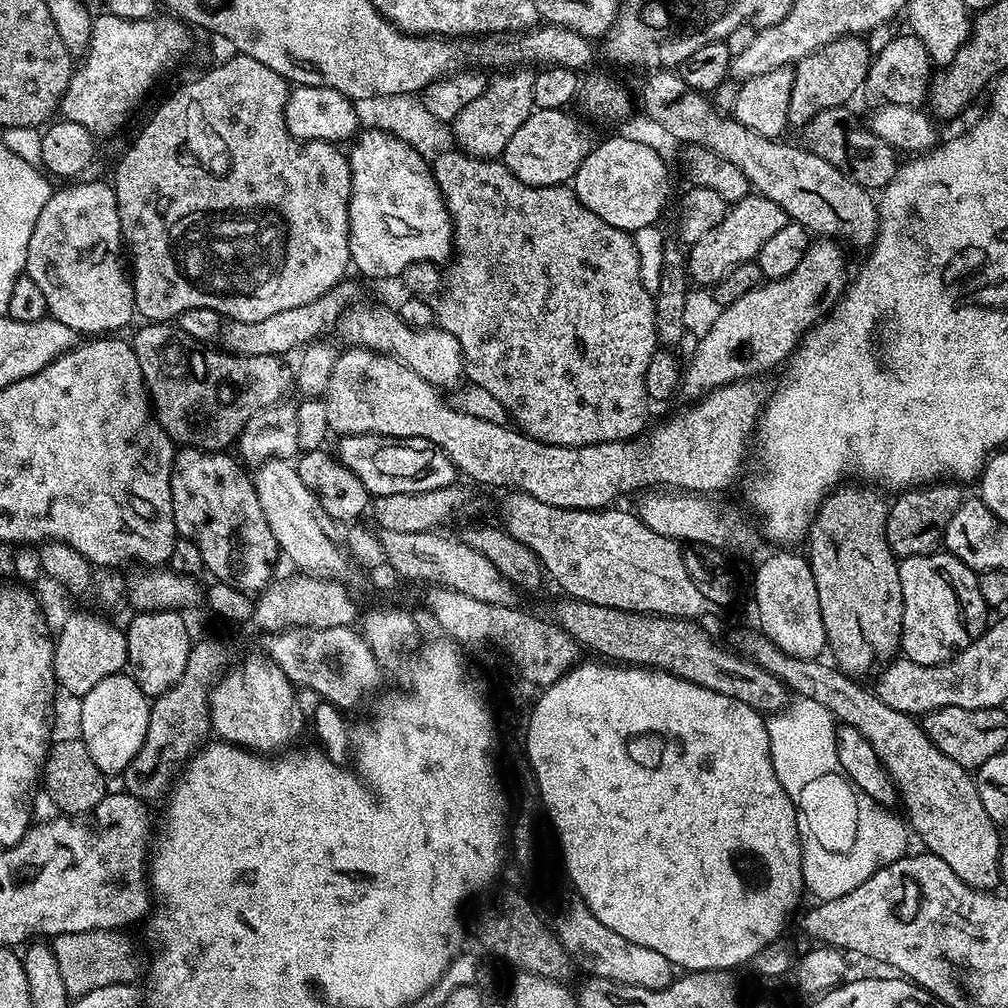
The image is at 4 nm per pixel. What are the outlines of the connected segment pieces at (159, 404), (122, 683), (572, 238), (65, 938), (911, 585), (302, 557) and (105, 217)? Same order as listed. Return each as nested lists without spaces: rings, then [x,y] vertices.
[[[150,322],[142,325],[142,327],[133,337],[130,343],[135,352],[135,357],[138,360],[139,369],[142,370],[144,385],[148,390],[149,401],[153,408],[153,415],[156,421],[162,426],[162,430],[172,440],[173,445],[183,446],[185,448],[199,448],[201,452],[219,452],[221,450],[228,450],[237,443],[240,432],[246,426],[246,422],[250,422],[250,418],[254,418],[254,414],[262,409],[269,408],[269,406],[279,403],[285,396],[283,396],[294,384],[293,369],[287,366],[283,357],[274,355],[240,355],[236,356],[232,353],[227,353],[223,350],[200,350],[199,343],[189,338],[189,336],[177,328],[174,324],[168,322]]]
[[[121,674],[102,678],[102,682],[85,694],[79,704],[79,739],[84,741],[86,750],[90,750],[90,758],[94,758],[94,766],[98,766],[105,777],[119,777],[142,750],[142,742],[146,742],[152,709],[149,697],[131,675]]]
[[[445,150],[431,161],[432,177],[440,187],[444,205],[452,215],[452,243],[454,255],[452,269],[447,269],[442,284],[444,300],[444,320],[442,327],[458,338],[460,353],[464,356],[464,376],[471,383],[482,386],[508,411],[511,423],[526,436],[533,436],[544,444],[561,444],[577,448],[587,444],[605,444],[615,440],[631,440],[643,433],[644,402],[649,399],[644,379],[652,356],[658,351],[655,330],[653,293],[640,280],[640,263],[635,239],[629,233],[602,222],[594,210],[586,210],[571,187],[563,184],[554,186],[530,186],[522,182],[511,170],[496,158],[469,156],[463,150]]]
[[[94,930],[62,934],[51,941],[69,997],[85,996],[90,994],[90,990],[102,990],[102,986],[111,984],[136,984],[139,976],[141,979],[146,970],[146,956],[144,960],[139,946],[124,935],[128,934],[120,930]]]
[[[947,550],[927,556],[905,556],[899,561],[902,582],[902,634],[900,652],[903,659],[922,666],[945,664],[966,650],[986,627],[984,615],[990,612],[978,590],[978,576],[970,566],[954,558]]]
[[[267,460],[255,469],[252,484],[258,494],[258,506],[262,506],[262,514],[270,526],[270,534],[274,534],[277,549],[288,555],[288,560],[293,569],[306,572],[310,576],[326,576],[329,578],[344,578],[350,565],[350,557],[342,547],[341,541],[336,540],[328,533],[324,523],[329,523],[329,517],[319,504],[319,498],[311,492],[306,484],[299,478],[298,470],[292,460]]]
[[[92,180],[89,184],[72,182],[69,188],[53,191],[50,202],[42,206],[38,222],[34,222],[34,234],[30,234],[30,246],[26,254],[28,263],[26,275],[42,290],[46,298],[48,316],[70,326],[77,334],[116,334],[137,315],[136,299],[132,293],[132,281],[126,271],[126,260],[120,257],[122,237],[116,189],[111,183],[99,184]]]

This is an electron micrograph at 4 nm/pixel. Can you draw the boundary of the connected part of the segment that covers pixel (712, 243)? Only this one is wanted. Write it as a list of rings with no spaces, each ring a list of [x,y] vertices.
[[[759,194],[743,196],[729,207],[727,214],[714,226],[714,230],[702,234],[686,252],[687,279],[694,285],[709,284],[715,286],[728,272],[734,271],[739,264],[755,261],[756,255],[766,246],[766,242],[782,226],[789,223],[786,213],[778,202],[770,202],[770,198]]]

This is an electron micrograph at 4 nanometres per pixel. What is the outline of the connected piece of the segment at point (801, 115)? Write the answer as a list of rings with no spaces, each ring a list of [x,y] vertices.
[[[859,35],[843,36],[834,42],[824,44],[817,52],[803,56],[794,65],[794,86],[788,106],[788,123],[796,130],[803,129],[822,110],[839,108],[849,103],[848,99],[864,87],[868,66],[873,53],[868,52],[867,39]]]

